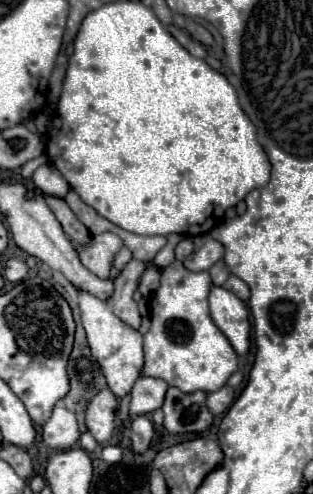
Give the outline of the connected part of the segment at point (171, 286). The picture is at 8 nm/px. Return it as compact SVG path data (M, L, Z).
M181 262L161 270L161 284L151 298L151 328L145 338L145 362L139 376L165 380L181 392L215 392L237 370L239 356L209 316L211 278L207 272L189 272Z

